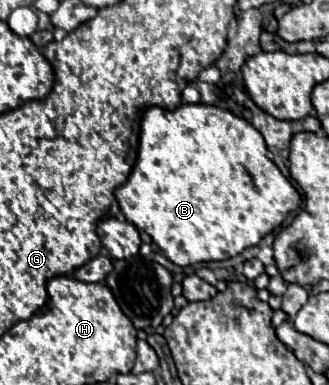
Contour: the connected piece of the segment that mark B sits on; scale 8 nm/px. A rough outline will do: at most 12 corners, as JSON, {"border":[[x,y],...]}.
{"border":[[205,103],[143,113],[115,197],[181,267],[301,205],[263,135]]}

